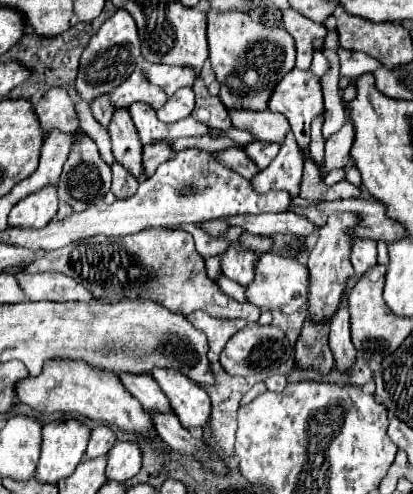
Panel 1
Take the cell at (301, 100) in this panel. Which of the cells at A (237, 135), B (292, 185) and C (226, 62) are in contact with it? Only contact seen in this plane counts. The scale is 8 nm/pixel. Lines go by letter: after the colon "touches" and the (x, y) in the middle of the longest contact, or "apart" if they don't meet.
A: apart
B: touches (296, 143)
C: touches (276, 84)

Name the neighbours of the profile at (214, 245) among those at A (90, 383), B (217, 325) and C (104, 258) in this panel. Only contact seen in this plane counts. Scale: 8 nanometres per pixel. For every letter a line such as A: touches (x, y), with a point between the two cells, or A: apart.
A: apart
B: apart
C: touches (193, 241)

